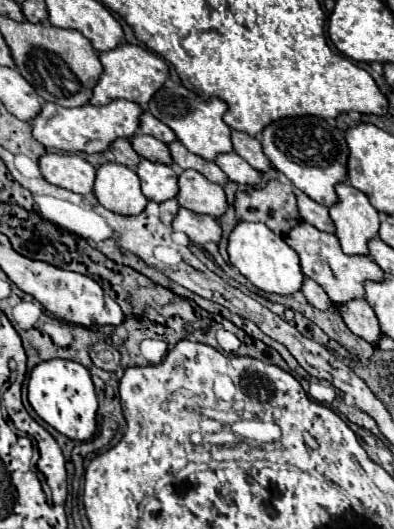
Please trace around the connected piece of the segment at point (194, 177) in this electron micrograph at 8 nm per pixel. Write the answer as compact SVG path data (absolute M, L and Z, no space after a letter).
M187 169L179 175L177 201L185 209L191 209L201 215L211 215L217 219L225 215L229 207L223 187L211 183L205 175L201 175L195 169Z

